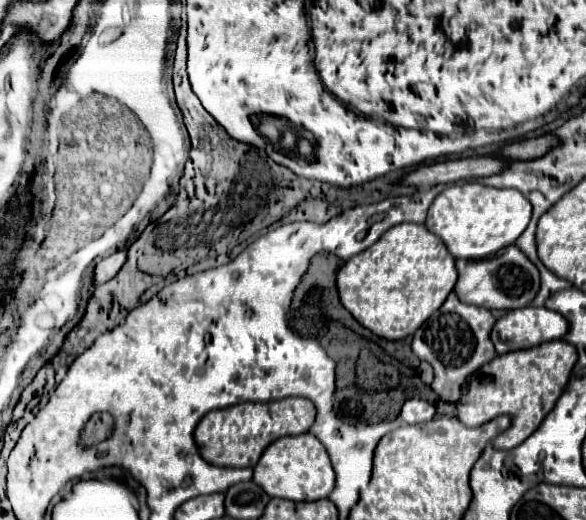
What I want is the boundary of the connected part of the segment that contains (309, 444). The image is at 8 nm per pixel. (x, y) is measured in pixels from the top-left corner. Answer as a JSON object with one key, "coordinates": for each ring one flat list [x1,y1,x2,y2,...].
{"coordinates":[[307,432,299,436,285,436,269,444,255,466,253,482,261,484,269,496,287,498,293,502,311,502,327,498,333,492,335,472,325,446,311,432]]}

